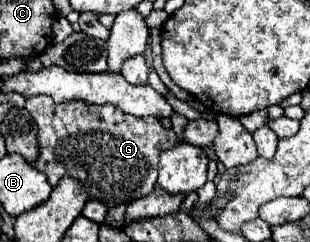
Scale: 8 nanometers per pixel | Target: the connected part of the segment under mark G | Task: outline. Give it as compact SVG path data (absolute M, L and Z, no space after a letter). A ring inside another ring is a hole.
M29 97L25 101L25 109L37 123L37 139L39 139L39 159L33 163L35 169L47 175L51 185L57 185L61 177L79 179L91 199L103 201L107 207L115 207L119 203L129 205L131 201L145 197L155 189L157 183L157 163L159 153L171 149L179 143L173 129L163 129L157 117L133 117L127 115L113 105L87 105L87 103L53 103L51 97Z

